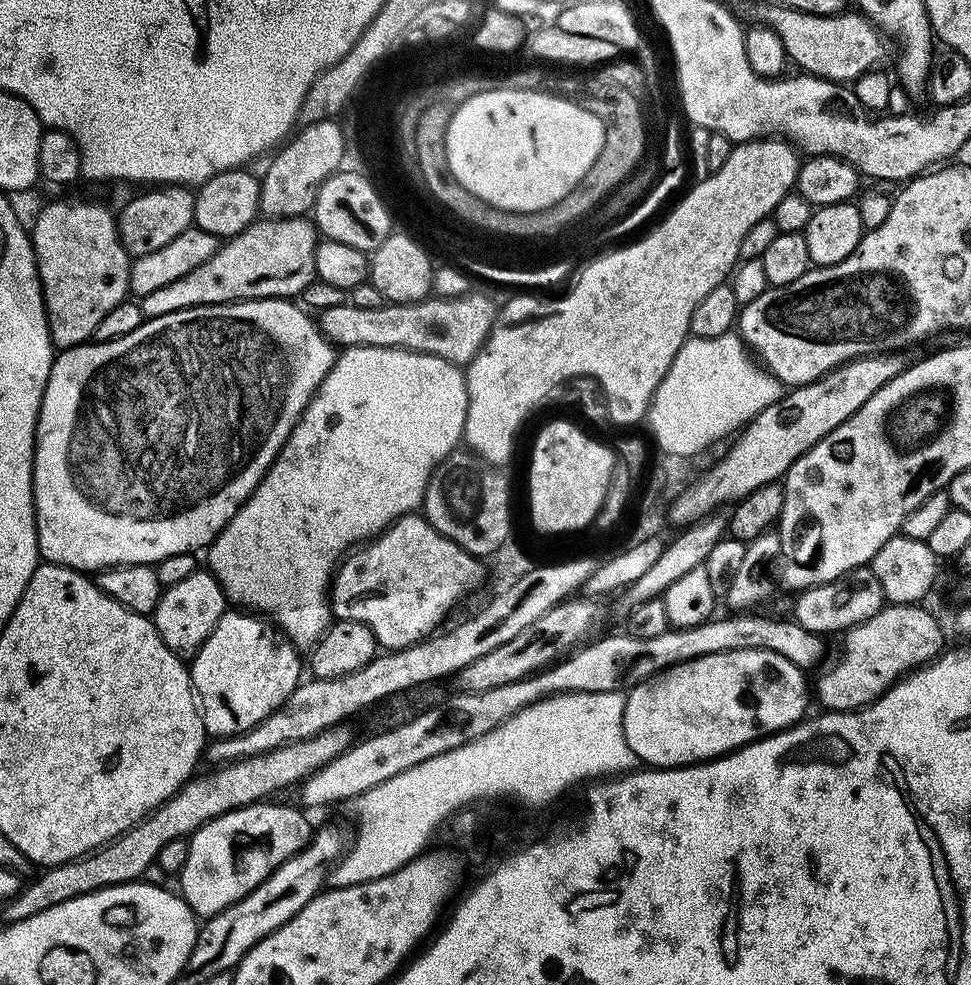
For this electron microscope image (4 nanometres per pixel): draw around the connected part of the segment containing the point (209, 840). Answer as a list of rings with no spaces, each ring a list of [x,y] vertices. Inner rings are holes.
[[[261,802],[248,804],[246,807],[228,811],[218,818],[204,823],[188,840],[186,862],[178,873],[180,879],[180,895],[190,906],[193,915],[200,918],[216,916],[234,902],[240,901],[252,889],[271,874],[283,861],[289,860],[311,843],[314,826],[300,810],[286,804]]]

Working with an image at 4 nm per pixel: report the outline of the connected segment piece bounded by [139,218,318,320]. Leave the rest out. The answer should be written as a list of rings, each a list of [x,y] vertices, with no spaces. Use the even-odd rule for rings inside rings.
[[[271,218],[257,219],[246,230],[238,235],[225,239],[217,247],[213,256],[202,266],[190,270],[186,278],[178,278],[178,282],[170,282],[154,290],[154,294],[146,294],[139,301],[143,315],[153,320],[162,314],[174,314],[178,310],[197,308],[199,304],[231,304],[238,300],[270,300],[273,298],[296,298],[296,295],[316,280],[314,254],[318,243],[316,225],[311,219],[297,218],[294,220],[274,220]]]

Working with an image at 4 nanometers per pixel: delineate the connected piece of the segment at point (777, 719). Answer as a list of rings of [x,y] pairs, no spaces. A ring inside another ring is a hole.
[[[739,648],[727,654],[719,656],[699,656],[693,660],[681,660],[678,664],[673,664],[670,668],[665,668],[663,672],[649,676],[646,680],[641,680],[639,684],[633,684],[627,689],[624,697],[624,737],[634,750],[637,761],[646,763],[652,768],[678,768],[690,764],[699,764],[723,757],[725,754],[736,751],[737,748],[744,747],[745,744],[752,744],[756,740],[762,740],[765,736],[782,732],[794,724],[801,723],[805,719],[804,707],[810,700],[810,684],[804,681],[805,673],[794,662],[782,658],[765,648]]]

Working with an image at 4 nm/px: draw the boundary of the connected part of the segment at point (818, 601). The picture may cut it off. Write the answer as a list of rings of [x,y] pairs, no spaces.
[[[868,566],[855,568],[845,576],[838,577],[834,582],[805,588],[797,596],[800,597],[792,604],[791,619],[795,620],[797,624],[801,624],[808,632],[821,634],[847,633],[849,628],[854,628],[858,624],[874,618],[874,614],[878,614],[886,604],[882,584],[878,582],[878,578]]]

